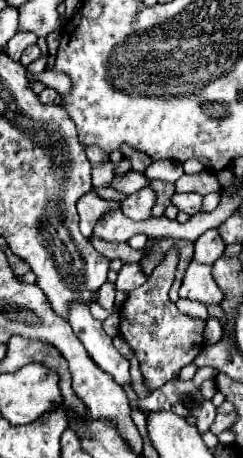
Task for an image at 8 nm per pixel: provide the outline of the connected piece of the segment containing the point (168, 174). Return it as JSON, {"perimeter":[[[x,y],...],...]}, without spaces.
{"perimeter":[[[172,160],[152,162],[152,164],[144,170],[144,176],[146,176],[148,180],[164,180],[164,182],[176,182],[182,174],[184,174],[182,164],[180,164],[180,162],[172,162]]]}

